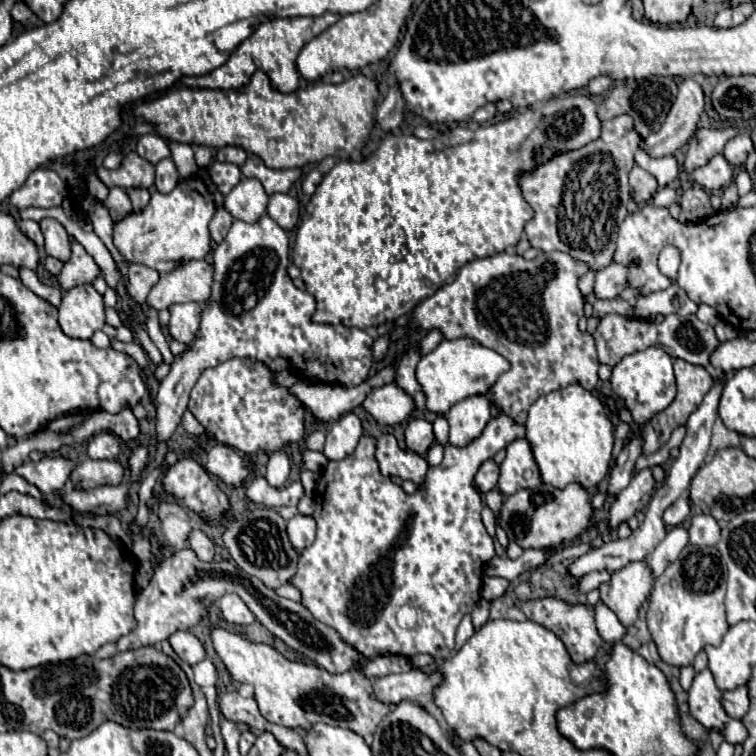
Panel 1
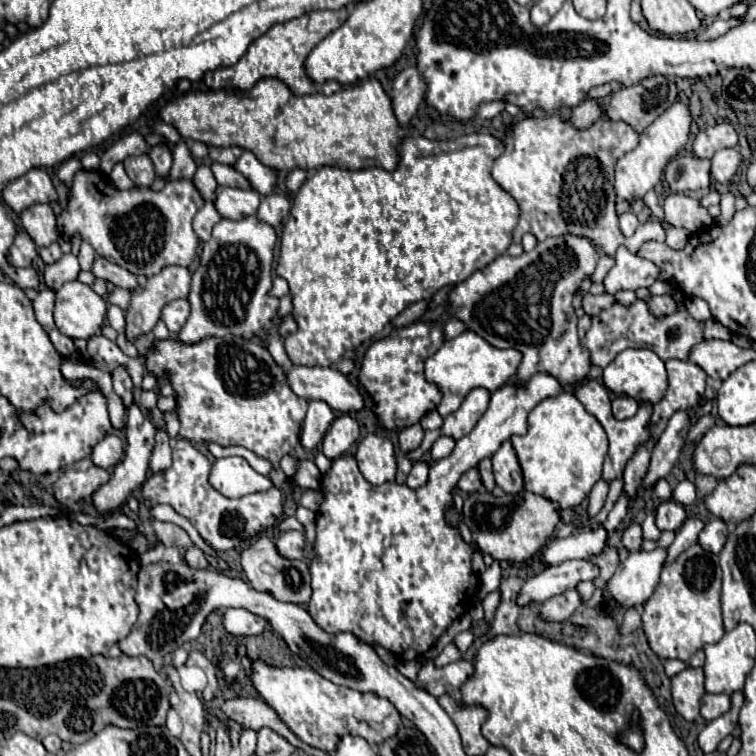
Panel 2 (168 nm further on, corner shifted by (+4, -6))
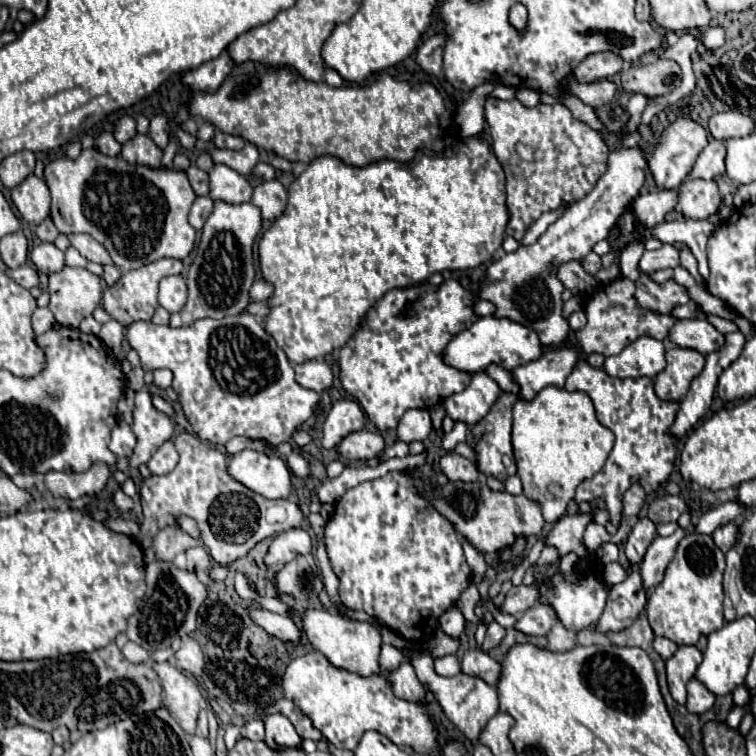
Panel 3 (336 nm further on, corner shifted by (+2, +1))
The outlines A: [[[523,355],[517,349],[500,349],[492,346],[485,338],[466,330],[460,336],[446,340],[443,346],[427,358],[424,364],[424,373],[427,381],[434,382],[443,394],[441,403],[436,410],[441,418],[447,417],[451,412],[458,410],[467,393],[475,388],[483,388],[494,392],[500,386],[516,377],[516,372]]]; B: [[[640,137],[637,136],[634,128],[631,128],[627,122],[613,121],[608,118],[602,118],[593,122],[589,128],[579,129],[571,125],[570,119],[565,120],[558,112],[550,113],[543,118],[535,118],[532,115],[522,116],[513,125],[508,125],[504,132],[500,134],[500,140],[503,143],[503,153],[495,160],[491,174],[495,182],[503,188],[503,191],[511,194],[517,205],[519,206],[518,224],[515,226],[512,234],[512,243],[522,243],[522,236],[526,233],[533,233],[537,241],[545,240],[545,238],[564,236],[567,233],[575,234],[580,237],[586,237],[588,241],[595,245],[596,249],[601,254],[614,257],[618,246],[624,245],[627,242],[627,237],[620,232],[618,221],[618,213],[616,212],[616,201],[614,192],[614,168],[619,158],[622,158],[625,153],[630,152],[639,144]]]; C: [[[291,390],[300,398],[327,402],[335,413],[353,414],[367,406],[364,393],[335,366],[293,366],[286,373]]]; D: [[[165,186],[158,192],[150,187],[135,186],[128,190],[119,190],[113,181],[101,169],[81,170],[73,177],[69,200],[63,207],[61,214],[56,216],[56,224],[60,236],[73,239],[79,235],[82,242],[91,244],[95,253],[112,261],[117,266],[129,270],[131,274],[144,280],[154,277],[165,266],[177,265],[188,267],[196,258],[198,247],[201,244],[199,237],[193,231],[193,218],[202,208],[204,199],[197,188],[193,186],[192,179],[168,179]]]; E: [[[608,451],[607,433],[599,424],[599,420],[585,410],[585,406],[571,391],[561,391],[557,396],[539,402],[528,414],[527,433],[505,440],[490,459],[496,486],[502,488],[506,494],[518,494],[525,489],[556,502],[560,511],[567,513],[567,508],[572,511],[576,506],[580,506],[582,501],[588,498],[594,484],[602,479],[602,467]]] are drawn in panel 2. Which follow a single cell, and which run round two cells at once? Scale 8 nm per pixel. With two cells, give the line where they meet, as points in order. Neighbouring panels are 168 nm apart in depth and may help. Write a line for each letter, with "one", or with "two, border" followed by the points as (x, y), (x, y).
A: one
B: one
C: one
D: one
E: two, border (510, 440), (520, 466), (524, 488)

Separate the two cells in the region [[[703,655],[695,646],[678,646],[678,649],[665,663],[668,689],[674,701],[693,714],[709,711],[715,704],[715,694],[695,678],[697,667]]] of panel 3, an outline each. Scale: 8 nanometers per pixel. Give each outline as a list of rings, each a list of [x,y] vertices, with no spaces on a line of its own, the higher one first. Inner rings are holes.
[[[678,646],[678,649],[665,663],[668,689],[674,701],[686,706],[687,682],[695,678],[697,667],[703,661],[703,655],[695,646]]]
[[[696,678],[687,682],[686,709],[693,714],[702,714],[709,711],[715,704],[715,694],[711,693],[703,683]]]

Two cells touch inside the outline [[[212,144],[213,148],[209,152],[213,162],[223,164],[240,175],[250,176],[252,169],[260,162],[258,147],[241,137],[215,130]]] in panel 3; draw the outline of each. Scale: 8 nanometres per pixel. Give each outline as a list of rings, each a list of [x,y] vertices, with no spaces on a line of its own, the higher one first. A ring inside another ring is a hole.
[[[215,130],[214,138],[212,138],[212,144],[217,149],[227,149],[232,151],[239,151],[243,149],[246,142],[241,137],[228,135],[222,131]]]
[[[248,142],[239,151],[213,147],[209,152],[214,163],[223,164],[246,177],[250,176],[252,169],[260,162],[258,147]]]

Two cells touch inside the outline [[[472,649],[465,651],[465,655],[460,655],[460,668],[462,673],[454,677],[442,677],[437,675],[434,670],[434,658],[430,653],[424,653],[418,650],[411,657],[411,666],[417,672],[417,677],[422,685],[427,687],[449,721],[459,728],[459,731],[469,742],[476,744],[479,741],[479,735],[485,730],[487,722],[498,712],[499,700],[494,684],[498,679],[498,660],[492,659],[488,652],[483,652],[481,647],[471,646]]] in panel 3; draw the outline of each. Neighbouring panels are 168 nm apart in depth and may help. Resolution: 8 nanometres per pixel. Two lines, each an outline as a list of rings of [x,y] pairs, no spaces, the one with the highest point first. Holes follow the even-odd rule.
[[[471,646],[472,649],[460,655],[460,668],[464,675],[473,678],[480,678],[485,683],[494,686],[498,679],[498,660],[492,659],[488,652],[483,652],[481,647]]]
[[[418,650],[413,657],[411,657],[411,666],[417,672],[417,677],[422,685],[427,687],[449,721],[459,728],[459,731],[469,742],[476,744],[479,741],[479,735],[485,730],[487,722],[495,716],[498,712],[499,700],[496,692],[496,687],[491,686],[483,679],[473,678],[469,675],[458,673],[454,677],[442,677],[437,675],[434,670],[434,658],[430,653],[424,653]]]

